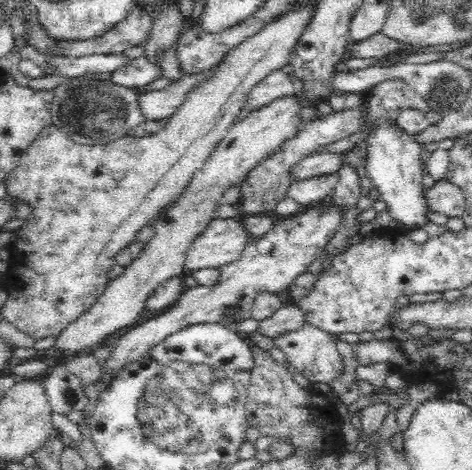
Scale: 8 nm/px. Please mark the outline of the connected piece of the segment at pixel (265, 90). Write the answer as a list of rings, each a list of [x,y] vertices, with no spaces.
[[[283,66],[258,82],[257,86],[249,92],[247,104],[243,106],[246,112],[261,108],[277,98],[297,94],[297,90],[291,83],[290,70],[289,66]]]

